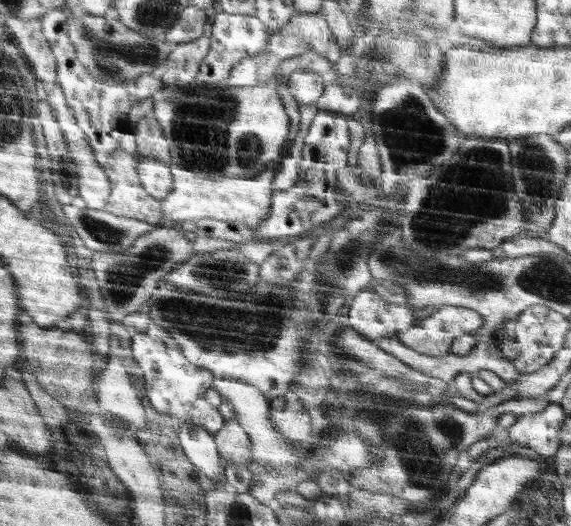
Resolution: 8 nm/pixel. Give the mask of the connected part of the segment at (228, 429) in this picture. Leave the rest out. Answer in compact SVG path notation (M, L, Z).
M229 419L214 434L219 454L228 464L241 464L245 467L253 462L249 435L235 419Z

